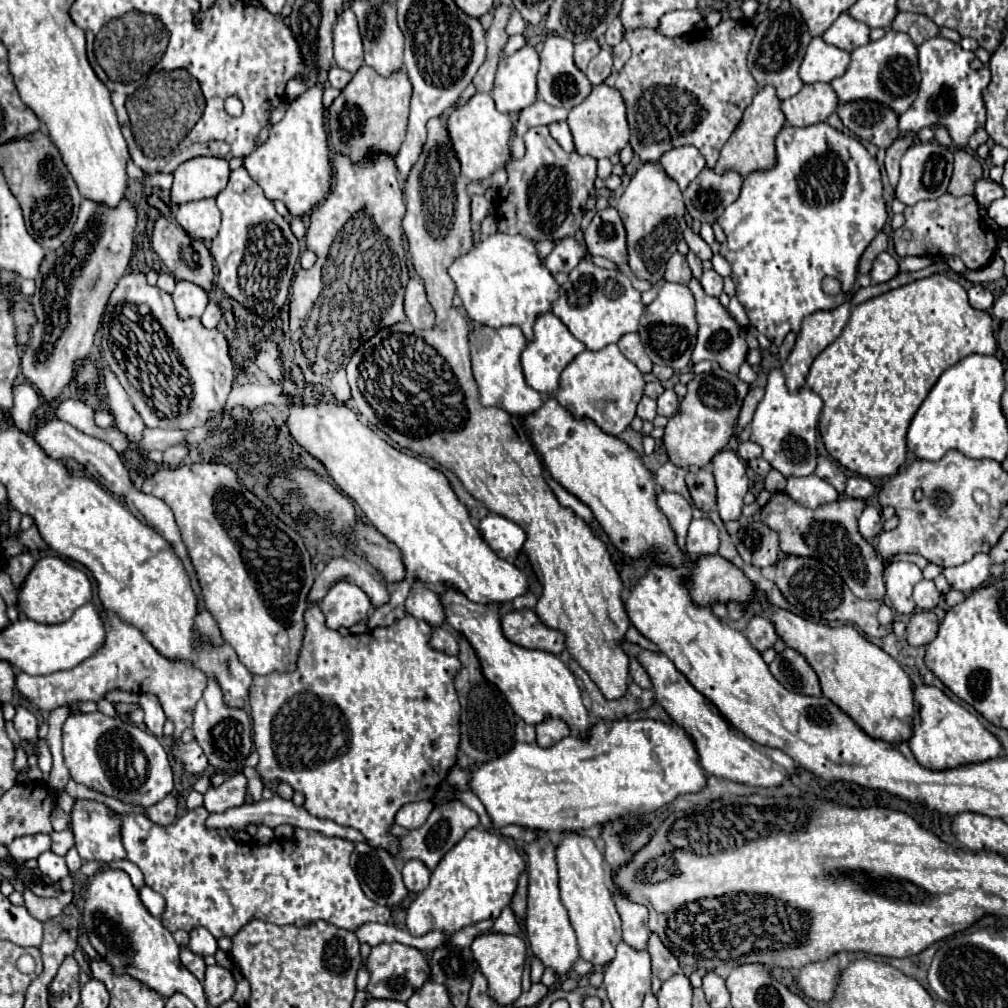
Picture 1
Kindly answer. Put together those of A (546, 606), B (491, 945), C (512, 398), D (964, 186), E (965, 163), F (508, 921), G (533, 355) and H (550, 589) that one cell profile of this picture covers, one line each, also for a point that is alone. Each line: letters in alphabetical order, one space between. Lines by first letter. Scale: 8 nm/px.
A H
B
C
D E
F
G

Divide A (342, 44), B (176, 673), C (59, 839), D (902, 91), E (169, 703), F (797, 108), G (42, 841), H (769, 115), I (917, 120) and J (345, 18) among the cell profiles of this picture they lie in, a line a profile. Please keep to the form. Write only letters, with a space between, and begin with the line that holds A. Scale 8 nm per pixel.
A J
B E
C
D
F
G
H
I

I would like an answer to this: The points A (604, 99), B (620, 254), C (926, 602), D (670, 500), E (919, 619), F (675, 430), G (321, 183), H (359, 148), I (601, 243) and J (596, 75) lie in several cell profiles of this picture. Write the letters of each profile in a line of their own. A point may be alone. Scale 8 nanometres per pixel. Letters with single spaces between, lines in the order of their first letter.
A
B I
C
D
E
F
G
H
J

